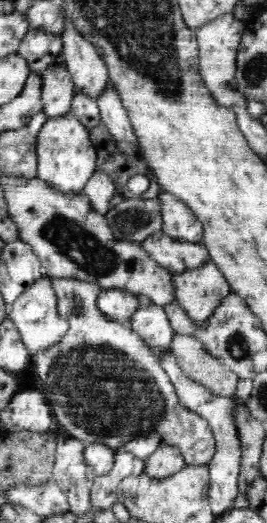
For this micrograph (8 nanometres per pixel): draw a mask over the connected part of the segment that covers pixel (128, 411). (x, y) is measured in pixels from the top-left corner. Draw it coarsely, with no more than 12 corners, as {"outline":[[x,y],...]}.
{"outline":[[48,276],[67,339],[31,364],[56,422],[208,466],[209,423],[103,289]]}

